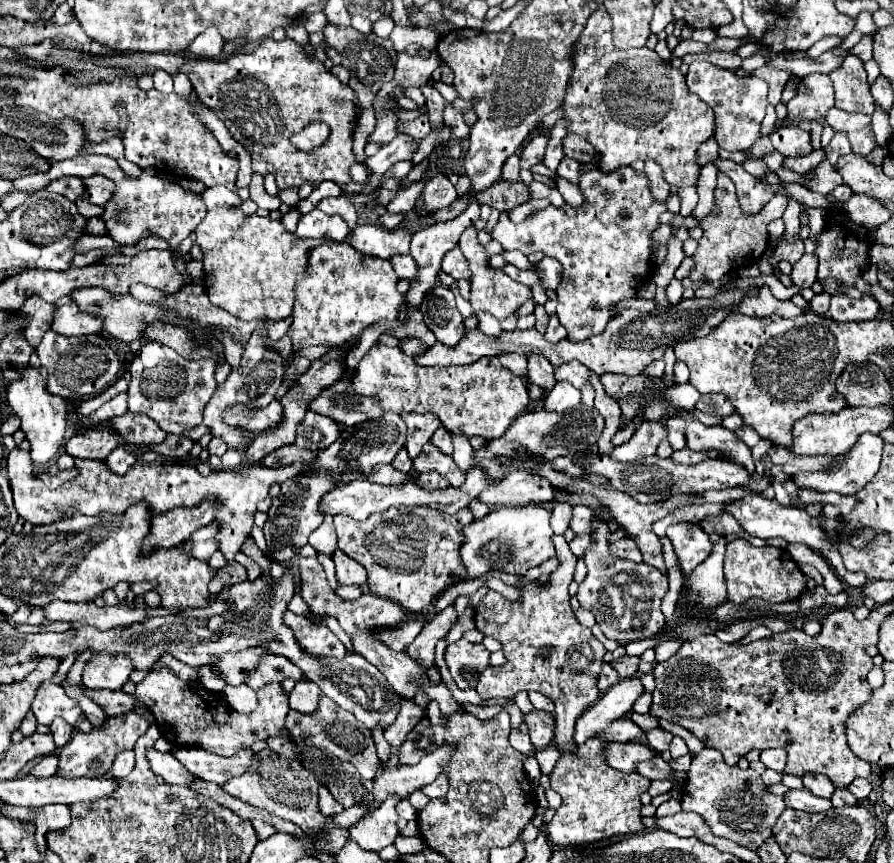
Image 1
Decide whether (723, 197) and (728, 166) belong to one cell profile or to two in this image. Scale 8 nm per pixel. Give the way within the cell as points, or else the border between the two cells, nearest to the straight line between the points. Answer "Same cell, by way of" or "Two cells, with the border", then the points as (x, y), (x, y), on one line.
Two cells, with the border (717, 171), (725, 172), (726, 176), (729, 176), (734, 181), (738, 202), (740, 203), (742, 210), (746, 214), (754, 215), (760, 212)

